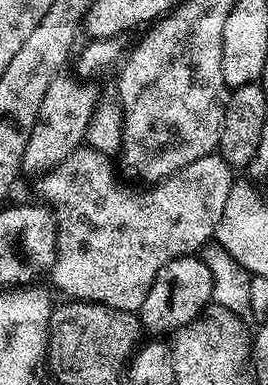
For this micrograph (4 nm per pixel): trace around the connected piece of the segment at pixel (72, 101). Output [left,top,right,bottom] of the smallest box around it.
[21,72,102,176]

